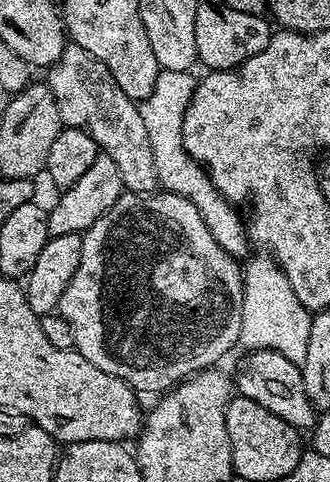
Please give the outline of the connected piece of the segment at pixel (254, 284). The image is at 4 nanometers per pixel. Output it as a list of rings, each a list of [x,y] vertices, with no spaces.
[[[258,256],[250,263],[245,263],[242,279],[242,315],[240,316],[240,336],[238,341],[243,351],[271,350],[288,356],[288,360],[301,364],[304,351],[308,349],[308,328],[312,317],[311,311],[296,300],[288,276],[269,256]]]

